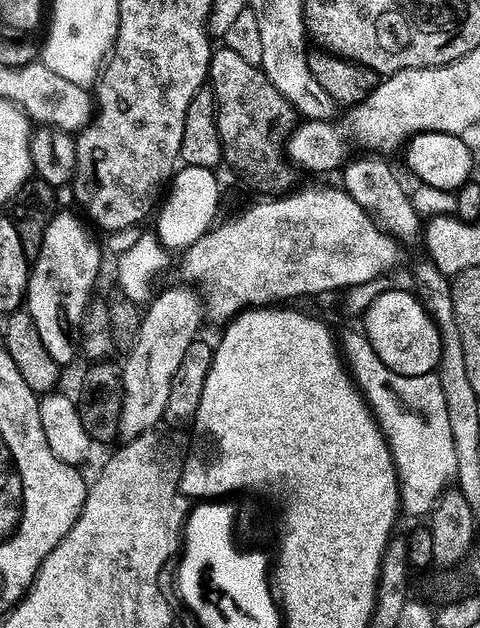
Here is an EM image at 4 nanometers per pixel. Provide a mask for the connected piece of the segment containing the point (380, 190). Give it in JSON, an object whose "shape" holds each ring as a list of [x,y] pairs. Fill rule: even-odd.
{"shape":[[[374,156],[352,159],[345,165],[343,189],[348,196],[354,198],[358,206],[362,206],[375,222],[375,225],[392,237],[394,240],[406,244],[406,242],[417,242],[423,237],[424,220],[414,210],[411,195],[402,186],[393,168],[384,160]]]}

